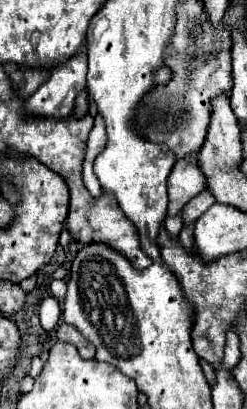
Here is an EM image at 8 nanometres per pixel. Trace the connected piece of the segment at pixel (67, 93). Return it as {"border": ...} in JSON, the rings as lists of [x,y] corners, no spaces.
{"border":[[[86,45],[78,57],[52,69],[50,79],[26,99],[26,111],[40,117],[66,117],[74,109],[76,95],[86,87]]]}

